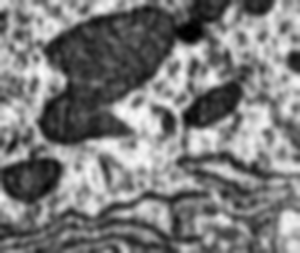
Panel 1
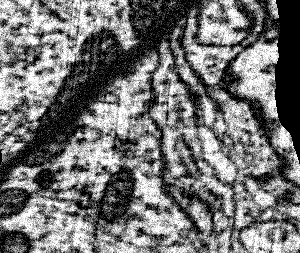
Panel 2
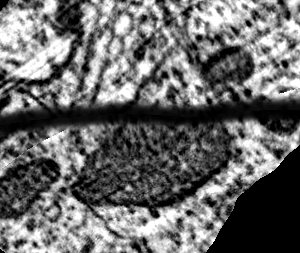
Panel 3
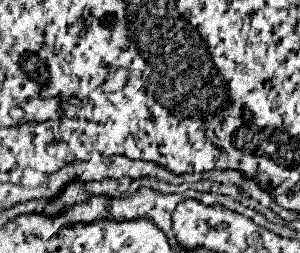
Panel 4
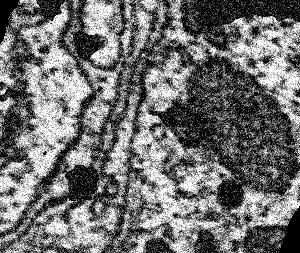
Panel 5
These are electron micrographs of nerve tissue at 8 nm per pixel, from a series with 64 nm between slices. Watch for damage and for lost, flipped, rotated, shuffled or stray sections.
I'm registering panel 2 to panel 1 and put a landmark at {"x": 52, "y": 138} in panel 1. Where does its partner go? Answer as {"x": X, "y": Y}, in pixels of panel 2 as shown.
{"x": 116, "y": 31}

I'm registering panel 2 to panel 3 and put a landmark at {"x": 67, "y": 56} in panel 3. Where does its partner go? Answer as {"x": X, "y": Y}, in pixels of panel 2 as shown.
{"x": 220, "y": 90}

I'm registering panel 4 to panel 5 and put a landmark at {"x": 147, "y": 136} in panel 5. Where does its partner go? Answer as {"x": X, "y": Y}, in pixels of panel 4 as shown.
{"x": 123, "y": 139}

